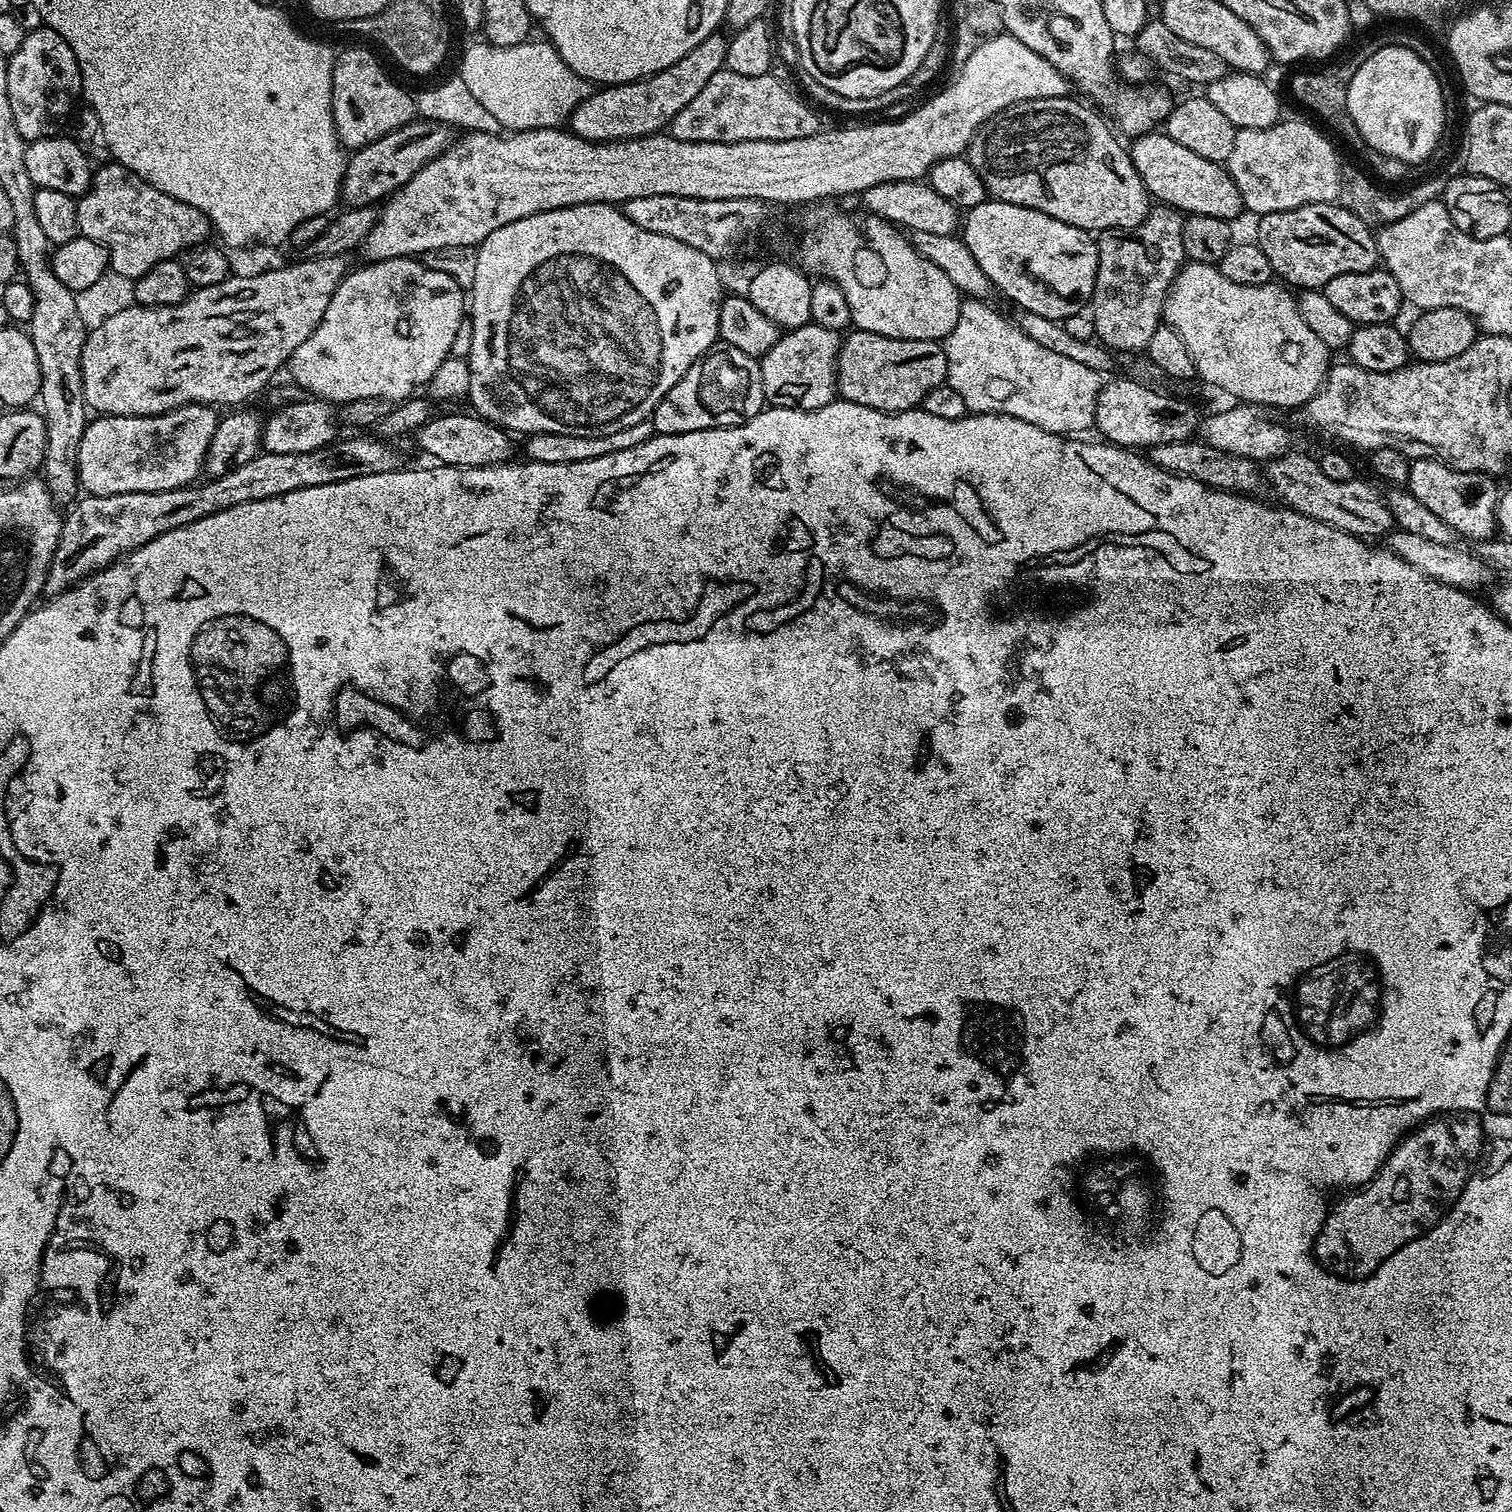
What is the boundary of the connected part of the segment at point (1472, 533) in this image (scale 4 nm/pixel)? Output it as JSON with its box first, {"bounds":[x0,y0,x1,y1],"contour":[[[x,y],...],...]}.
{"bounds":[1406,458,1501,542],"contour":[[[1416,458],[1410,463],[1410,478],[1406,485],[1407,491],[1422,502],[1422,506],[1427,506],[1446,526],[1455,530],[1457,537],[1469,536],[1472,542],[1477,540],[1491,540],[1496,527],[1496,503],[1500,500],[1501,489],[1495,488],[1490,492],[1488,498],[1474,498],[1476,508],[1468,506],[1464,498],[1460,498],[1460,476],[1458,470],[1454,470],[1449,464],[1442,463],[1435,458]]]}

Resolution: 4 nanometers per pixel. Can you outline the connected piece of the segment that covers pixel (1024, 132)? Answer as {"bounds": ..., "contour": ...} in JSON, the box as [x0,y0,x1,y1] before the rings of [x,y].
{"bounds":[966,95,1150,234],"contour":[[[1071,95],[1038,98],[1004,108],[972,135],[966,149],[968,161],[974,170],[978,170],[989,197],[1002,202],[1050,214],[1050,218],[1058,218],[1058,222],[1078,226],[1083,232],[1093,234],[1108,228],[1138,226],[1148,213],[1150,193],[1134,166],[1131,151],[1116,141],[1117,133],[1099,111],[1091,112],[1087,103],[1079,104],[1072,99]]]}

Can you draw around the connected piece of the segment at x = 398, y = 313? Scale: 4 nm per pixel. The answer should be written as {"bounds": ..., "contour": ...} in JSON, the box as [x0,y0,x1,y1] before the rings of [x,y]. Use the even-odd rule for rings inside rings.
{"bounds":[290,256,466,402],"contour":[[[399,256],[393,260],[378,260],[365,263],[365,268],[349,271],[344,279],[340,281],[338,290],[334,290],[334,298],[330,298],[330,306],[326,306],[326,314],[322,314],[322,322],[318,322],[318,330],[294,350],[290,361],[292,376],[305,388],[305,393],[313,397],[329,402],[343,402],[346,400],[357,400],[358,398],[378,398],[389,402],[407,400],[417,390],[423,389],[431,380],[434,370],[442,366],[442,362],[450,355],[454,346],[454,334],[458,334],[458,322],[466,318],[466,292],[460,288],[458,282],[449,274],[438,270],[428,269],[419,259]]]}

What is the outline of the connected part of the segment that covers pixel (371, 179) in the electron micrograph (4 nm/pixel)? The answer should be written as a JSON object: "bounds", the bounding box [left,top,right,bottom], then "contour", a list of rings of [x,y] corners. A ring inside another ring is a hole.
{"bounds":[340,118,454,208],"contour":[[[421,118],[411,120],[406,126],[370,142],[364,148],[357,148],[347,157],[344,166],[344,180],[340,183],[343,203],[350,208],[366,208],[387,201],[429,160],[439,156],[454,139],[454,132],[447,124]]]}

